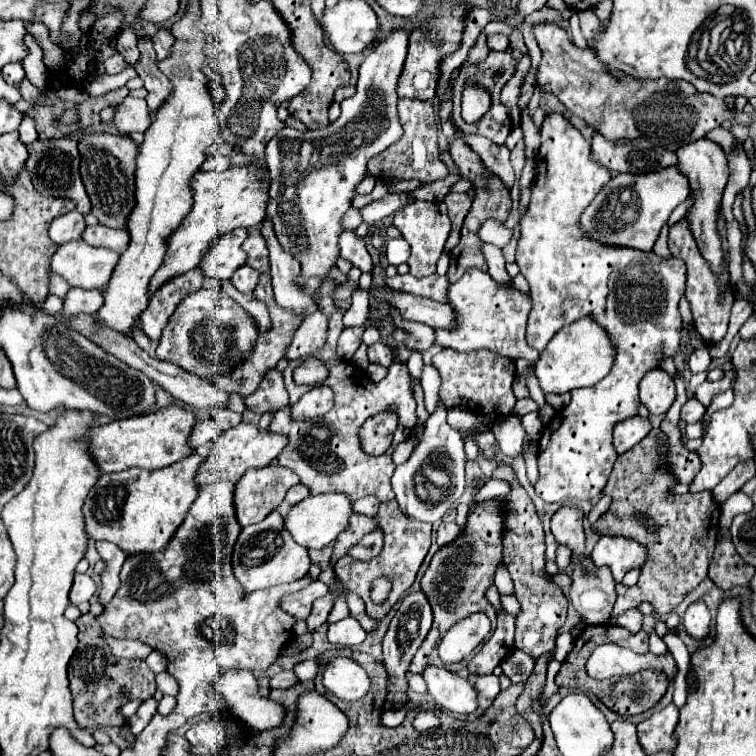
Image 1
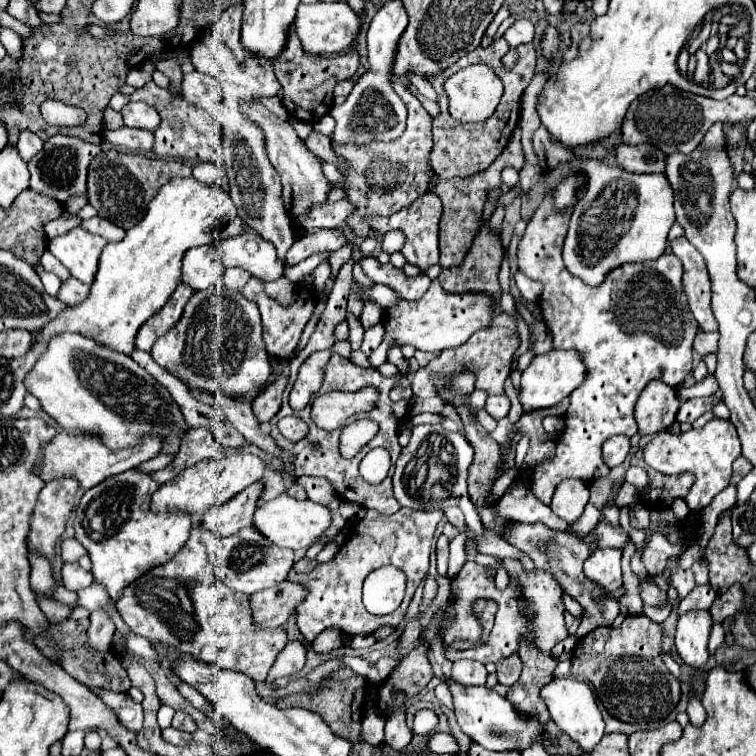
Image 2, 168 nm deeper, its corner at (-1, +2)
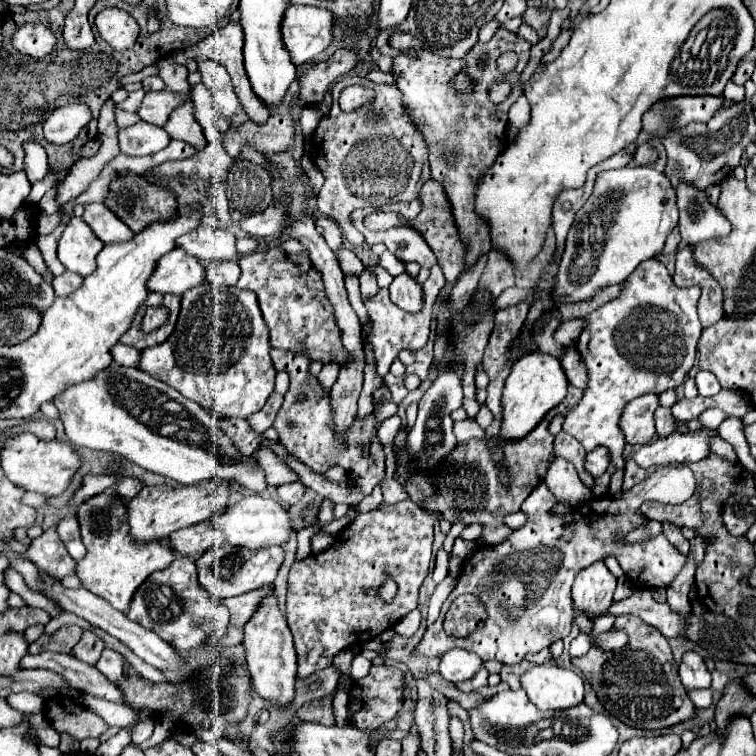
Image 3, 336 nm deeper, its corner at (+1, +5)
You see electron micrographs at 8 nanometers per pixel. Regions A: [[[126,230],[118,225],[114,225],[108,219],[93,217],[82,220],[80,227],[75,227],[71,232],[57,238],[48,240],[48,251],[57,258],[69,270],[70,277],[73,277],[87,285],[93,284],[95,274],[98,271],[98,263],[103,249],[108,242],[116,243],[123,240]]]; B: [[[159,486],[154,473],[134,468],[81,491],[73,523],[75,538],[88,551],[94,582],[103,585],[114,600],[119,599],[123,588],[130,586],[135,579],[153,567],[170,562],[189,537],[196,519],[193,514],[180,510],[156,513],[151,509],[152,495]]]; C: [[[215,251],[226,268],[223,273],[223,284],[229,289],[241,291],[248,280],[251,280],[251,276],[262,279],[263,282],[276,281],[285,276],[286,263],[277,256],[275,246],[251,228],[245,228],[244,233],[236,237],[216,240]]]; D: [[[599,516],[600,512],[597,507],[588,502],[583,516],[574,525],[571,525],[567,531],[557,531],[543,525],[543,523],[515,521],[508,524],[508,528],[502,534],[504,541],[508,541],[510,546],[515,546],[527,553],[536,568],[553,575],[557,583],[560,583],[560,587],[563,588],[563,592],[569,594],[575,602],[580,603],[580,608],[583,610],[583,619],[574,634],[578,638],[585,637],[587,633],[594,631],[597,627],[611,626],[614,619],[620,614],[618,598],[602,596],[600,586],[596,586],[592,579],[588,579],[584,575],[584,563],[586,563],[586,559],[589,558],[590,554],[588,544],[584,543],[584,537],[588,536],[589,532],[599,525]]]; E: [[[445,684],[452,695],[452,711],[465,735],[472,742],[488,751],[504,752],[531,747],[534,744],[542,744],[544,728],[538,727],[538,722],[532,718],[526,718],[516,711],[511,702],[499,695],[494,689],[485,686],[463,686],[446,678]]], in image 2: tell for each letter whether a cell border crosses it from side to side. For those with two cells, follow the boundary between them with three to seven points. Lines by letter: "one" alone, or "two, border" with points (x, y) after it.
A: two, border (80, 226), (102, 236), (108, 241)
B: one
C: two, border (226, 268), (240, 266), (252, 275)
D: one
E: one

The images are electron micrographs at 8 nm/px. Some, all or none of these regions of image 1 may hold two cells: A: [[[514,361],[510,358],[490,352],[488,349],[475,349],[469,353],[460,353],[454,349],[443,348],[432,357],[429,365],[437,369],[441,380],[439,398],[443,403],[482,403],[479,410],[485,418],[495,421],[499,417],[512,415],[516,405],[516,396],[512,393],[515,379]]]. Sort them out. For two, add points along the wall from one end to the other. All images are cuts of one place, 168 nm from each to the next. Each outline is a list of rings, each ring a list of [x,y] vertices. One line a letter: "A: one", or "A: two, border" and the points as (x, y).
A: one

